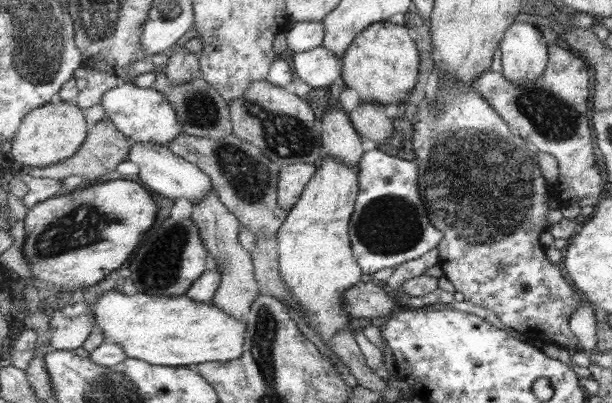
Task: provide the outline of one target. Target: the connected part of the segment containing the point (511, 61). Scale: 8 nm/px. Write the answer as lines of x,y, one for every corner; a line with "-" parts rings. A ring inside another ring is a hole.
515,22
506,31
499,49
503,75
521,86
541,77
550,61
549,46
539,26

